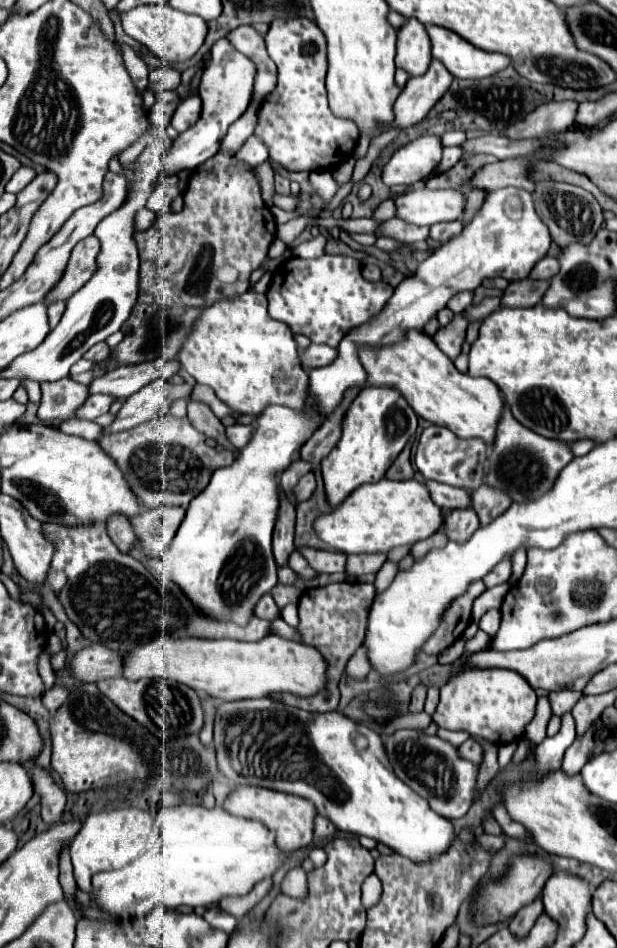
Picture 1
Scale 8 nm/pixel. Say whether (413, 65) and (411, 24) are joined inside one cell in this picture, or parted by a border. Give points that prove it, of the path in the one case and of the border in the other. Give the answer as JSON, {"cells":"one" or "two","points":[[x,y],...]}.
{"cells":"one","points":[[411,64],[420,37]]}

